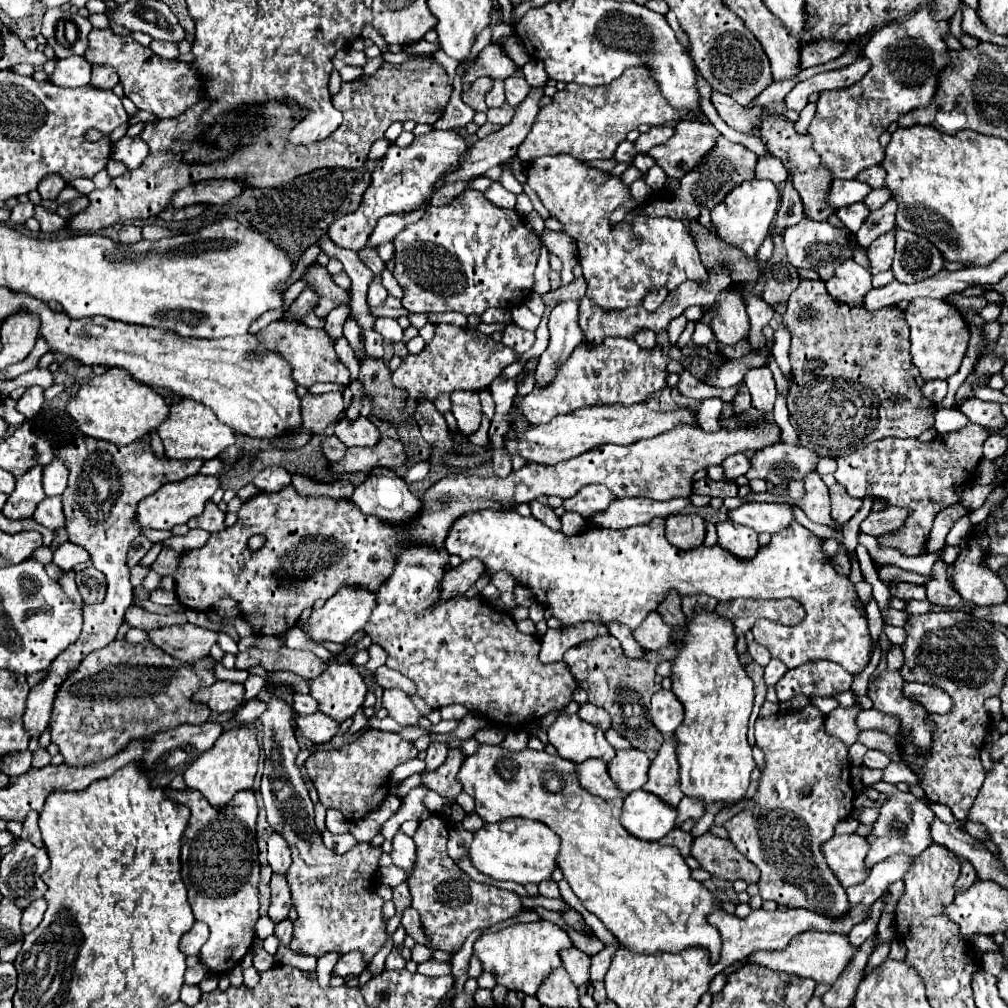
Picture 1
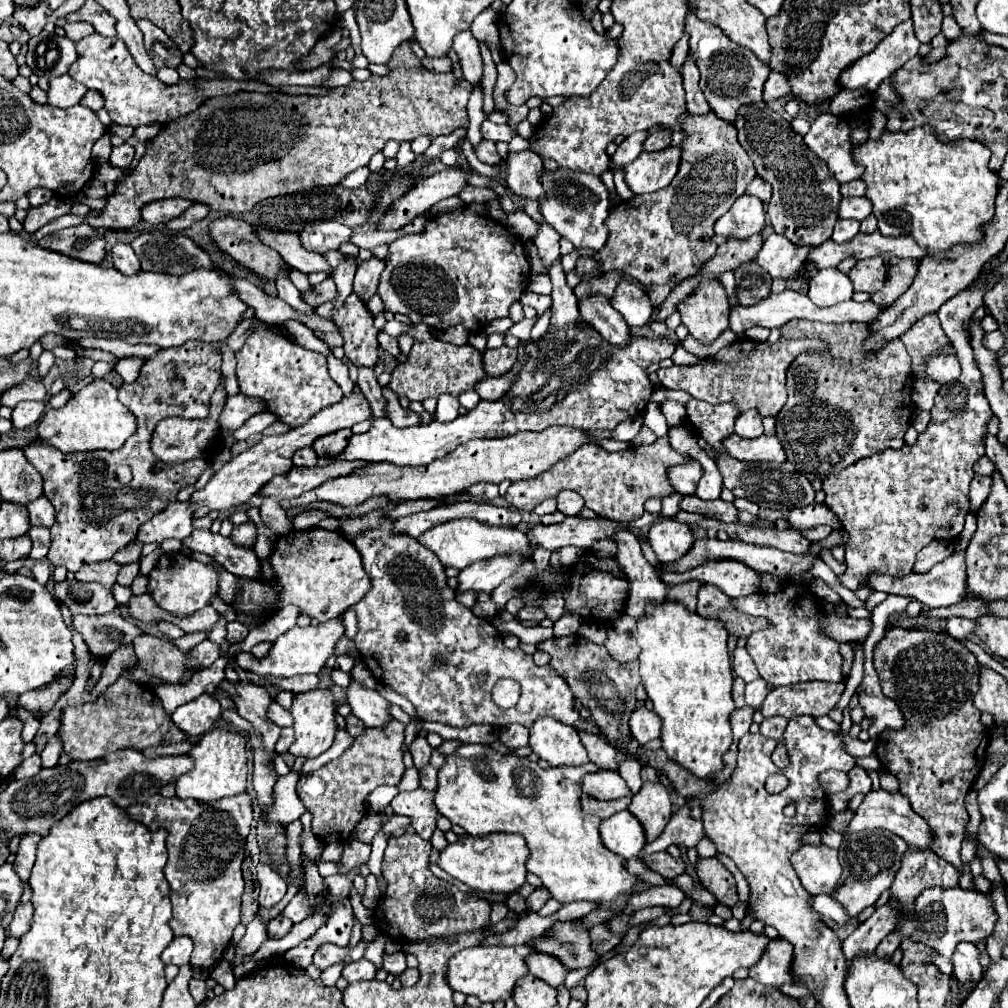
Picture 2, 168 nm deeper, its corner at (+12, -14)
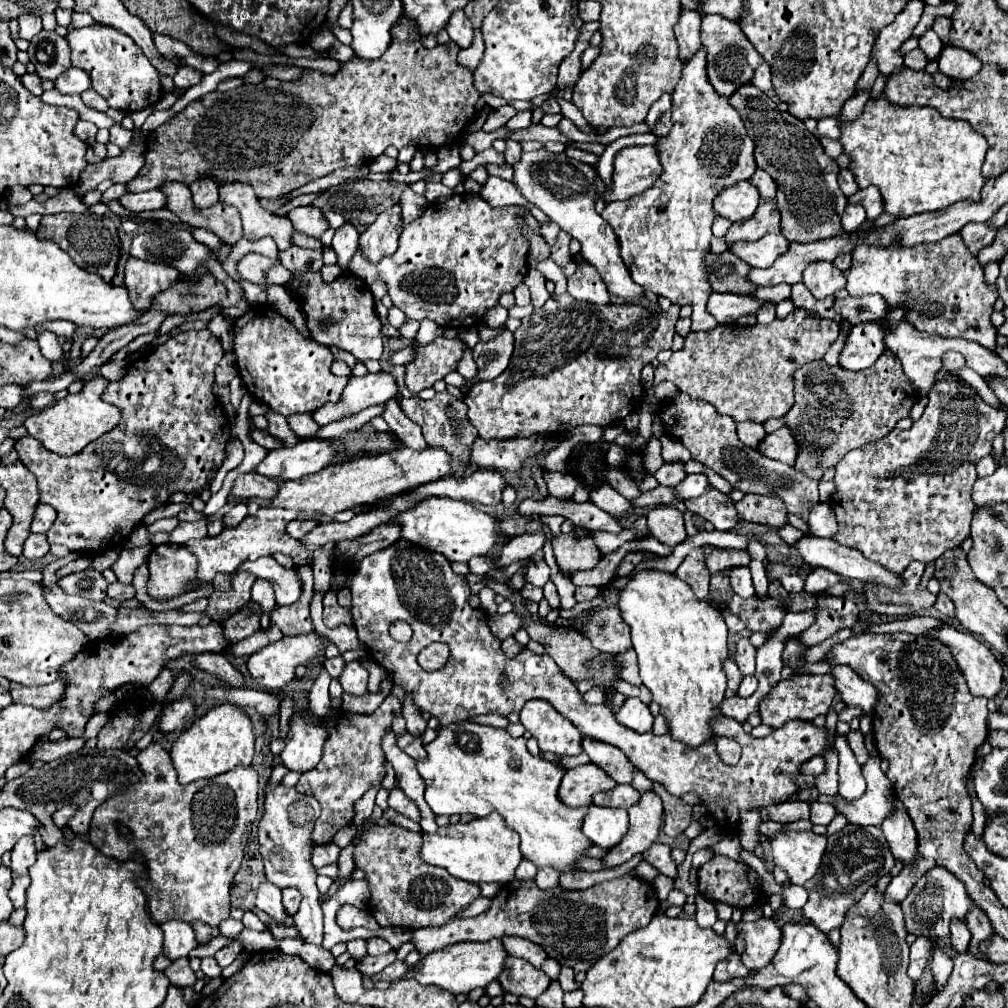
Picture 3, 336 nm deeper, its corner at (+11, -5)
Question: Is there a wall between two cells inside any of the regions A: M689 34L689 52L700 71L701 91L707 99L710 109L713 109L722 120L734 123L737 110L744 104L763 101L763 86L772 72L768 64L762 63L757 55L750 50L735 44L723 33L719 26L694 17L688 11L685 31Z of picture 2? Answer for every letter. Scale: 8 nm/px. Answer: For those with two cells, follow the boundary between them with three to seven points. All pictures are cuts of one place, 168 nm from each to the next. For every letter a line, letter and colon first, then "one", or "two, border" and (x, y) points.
A: one

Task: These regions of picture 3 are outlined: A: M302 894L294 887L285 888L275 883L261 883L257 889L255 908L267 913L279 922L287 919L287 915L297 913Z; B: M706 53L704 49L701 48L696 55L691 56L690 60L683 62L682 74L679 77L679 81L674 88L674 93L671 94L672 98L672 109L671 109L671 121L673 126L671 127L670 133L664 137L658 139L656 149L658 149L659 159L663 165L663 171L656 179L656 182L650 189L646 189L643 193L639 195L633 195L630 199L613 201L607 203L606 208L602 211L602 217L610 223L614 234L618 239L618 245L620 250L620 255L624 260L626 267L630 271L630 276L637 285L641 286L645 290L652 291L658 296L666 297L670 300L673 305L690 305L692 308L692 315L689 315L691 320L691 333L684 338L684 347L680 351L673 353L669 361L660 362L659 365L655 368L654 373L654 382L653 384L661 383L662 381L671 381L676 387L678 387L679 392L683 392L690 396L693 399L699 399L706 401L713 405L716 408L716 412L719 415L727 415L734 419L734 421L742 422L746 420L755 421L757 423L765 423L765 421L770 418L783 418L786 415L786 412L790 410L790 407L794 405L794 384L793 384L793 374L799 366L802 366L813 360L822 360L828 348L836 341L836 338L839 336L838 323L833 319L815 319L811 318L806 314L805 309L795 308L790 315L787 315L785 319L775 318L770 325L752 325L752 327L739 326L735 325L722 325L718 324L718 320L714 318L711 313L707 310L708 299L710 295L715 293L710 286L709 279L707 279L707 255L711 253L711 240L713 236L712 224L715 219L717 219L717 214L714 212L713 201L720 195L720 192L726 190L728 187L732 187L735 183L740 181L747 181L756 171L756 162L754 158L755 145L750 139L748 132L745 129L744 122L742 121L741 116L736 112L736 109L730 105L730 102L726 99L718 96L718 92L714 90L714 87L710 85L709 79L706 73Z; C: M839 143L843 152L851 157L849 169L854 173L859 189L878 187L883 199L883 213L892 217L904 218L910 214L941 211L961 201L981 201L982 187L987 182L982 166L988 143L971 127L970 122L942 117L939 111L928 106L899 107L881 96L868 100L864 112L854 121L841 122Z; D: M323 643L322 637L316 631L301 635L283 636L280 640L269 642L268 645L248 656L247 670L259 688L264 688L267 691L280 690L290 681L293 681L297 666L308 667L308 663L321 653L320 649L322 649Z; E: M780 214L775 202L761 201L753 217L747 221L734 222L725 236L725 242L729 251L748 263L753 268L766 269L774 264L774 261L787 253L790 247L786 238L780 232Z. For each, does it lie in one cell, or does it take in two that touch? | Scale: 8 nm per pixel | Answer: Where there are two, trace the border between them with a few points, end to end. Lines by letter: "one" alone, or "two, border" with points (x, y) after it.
A: two, border (282, 886), (281, 903), (287, 914)
B: two, border (718, 325), (709, 330), (691, 332)
C: one
D: one
E: two, border (778, 233), (770, 231), (756, 240), (738, 241), (729, 246)

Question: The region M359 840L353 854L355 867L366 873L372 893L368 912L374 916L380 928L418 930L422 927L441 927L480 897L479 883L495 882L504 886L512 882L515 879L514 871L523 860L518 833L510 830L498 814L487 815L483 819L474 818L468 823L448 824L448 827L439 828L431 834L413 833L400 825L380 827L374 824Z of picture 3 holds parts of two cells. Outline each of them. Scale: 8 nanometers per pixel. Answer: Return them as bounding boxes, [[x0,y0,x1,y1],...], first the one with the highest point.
[[419,815,523,886],[353,824,480,930]]

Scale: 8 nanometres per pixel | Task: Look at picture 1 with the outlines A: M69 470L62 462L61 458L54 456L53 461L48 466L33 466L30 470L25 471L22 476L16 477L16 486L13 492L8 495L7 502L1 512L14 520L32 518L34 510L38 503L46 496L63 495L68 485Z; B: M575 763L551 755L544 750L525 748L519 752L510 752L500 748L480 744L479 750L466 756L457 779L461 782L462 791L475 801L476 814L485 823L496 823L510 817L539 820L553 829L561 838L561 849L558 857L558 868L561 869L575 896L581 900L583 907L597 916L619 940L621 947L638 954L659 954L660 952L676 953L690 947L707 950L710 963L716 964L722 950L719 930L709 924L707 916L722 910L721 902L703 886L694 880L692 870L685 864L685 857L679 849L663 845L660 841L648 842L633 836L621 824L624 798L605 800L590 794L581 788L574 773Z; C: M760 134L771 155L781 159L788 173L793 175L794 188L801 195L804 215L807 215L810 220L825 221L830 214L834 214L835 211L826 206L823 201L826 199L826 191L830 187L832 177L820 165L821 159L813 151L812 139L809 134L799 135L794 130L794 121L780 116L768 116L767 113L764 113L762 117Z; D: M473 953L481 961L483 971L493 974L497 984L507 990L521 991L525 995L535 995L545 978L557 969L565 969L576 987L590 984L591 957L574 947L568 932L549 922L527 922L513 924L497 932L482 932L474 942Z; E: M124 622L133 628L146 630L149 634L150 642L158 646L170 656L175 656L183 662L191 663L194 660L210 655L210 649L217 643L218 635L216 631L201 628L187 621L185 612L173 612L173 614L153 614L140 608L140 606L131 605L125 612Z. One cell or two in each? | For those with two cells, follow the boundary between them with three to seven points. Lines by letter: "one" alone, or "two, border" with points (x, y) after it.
A: two, border (44, 467), (41, 483), (46, 495)
B: one
C: one
D: two, border (573, 947), (565, 948), (560, 953), (562, 968)
E: two, border (187, 623), (152, 627), (146, 631)

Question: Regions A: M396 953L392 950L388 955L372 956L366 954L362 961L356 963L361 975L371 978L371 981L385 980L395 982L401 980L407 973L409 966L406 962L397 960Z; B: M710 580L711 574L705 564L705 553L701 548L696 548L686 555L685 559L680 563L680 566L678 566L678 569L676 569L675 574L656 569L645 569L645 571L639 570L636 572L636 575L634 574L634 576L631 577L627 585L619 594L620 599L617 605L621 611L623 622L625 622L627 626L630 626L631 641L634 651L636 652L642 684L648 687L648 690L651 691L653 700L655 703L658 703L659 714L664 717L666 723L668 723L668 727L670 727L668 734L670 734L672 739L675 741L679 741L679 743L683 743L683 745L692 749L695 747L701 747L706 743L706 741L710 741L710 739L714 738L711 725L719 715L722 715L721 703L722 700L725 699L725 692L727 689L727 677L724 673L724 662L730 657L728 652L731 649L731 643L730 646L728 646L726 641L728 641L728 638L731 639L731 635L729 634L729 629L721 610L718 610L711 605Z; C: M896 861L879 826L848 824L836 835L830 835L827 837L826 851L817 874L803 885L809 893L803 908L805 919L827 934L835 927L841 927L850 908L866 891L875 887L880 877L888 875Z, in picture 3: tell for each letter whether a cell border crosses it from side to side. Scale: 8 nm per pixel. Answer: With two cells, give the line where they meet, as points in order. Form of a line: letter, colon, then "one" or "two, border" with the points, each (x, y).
A: two, border (397, 960), (383, 968), (370, 977)
B: two, border (675, 573), (675, 576), (681, 579), (699, 598), (709, 599)
C: one

